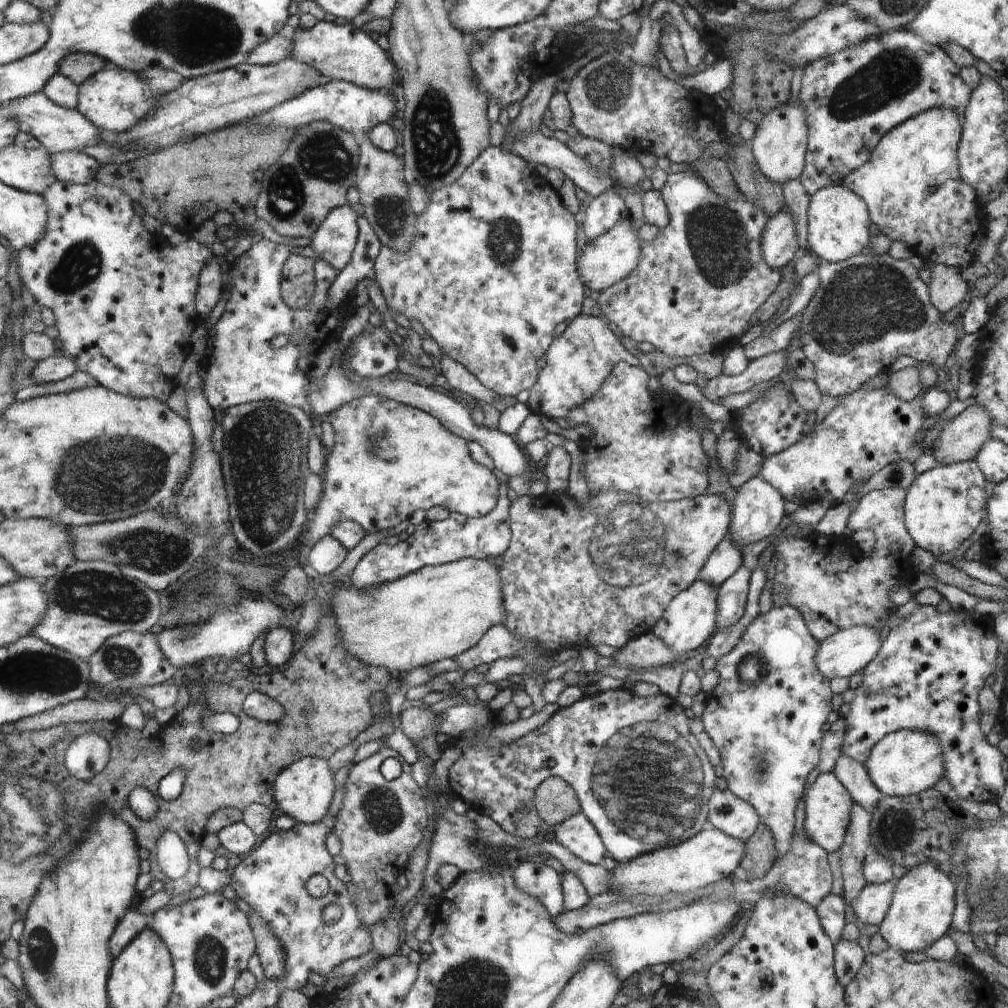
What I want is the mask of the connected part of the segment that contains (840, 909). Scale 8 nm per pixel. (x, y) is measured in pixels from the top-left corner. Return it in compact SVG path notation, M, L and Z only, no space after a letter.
M830 892L816 906L816 910L819 911L819 921L823 923L823 929L833 940L842 936L843 928L846 926L845 904L842 895Z

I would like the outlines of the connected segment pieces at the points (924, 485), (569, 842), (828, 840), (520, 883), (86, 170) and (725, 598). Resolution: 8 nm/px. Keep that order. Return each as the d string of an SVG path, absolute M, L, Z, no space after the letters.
M975 460L937 466L922 474L917 474L907 488L905 526L916 546L928 550L937 559L949 559L958 555L958 552L965 547L964 540L968 536L972 536L972 532L982 524L984 516L987 516L986 500L989 498L986 498L986 494L984 494L986 479Z
M583 813L575 814L556 826L555 837L572 856L588 864L599 865L608 855L600 835Z
M822 772L805 794L804 830L808 838L827 853L836 852L842 846L844 834L847 834L846 828L850 828L854 799L848 791L833 772Z
M522 859L514 870L514 879L516 886L532 894L554 920L567 911L562 879L552 867Z
M85 152L52 153L54 174L60 181L88 184L98 178L103 164Z
M742 565L718 587L716 622L720 630L730 628L744 616L750 577L750 570Z

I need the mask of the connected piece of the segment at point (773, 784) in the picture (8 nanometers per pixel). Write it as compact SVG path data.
M788 605L773 606L766 614L759 614L744 631L742 638L740 638L738 644L734 646L734 650L730 650L726 656L721 656L717 660L715 670L719 674L719 682L716 688L714 688L711 693L707 694L704 712L700 717L703 728L720 753L722 768L724 768L721 778L726 780L726 784L728 784L727 788L730 789L732 794L738 796L738 798L751 803L756 809L756 814L759 814L759 822L770 828L770 832L772 832L772 836L774 837L774 848L776 848L775 862L778 862L778 858L784 856L784 854L792 848L792 838L794 838L795 835L794 824L796 822L796 806L802 798L802 794L804 794L804 784L806 784L808 774L812 772L814 766L819 765L820 756L818 756L818 754L820 754L820 742L823 742L822 726L824 726L828 714L832 712L832 706L830 706L830 698L832 698L830 680L823 674L820 674L820 671L816 668L815 657L818 653L819 646L820 643L812 636L810 628L803 618L802 612L796 610L796 608L792 608L792 606Z

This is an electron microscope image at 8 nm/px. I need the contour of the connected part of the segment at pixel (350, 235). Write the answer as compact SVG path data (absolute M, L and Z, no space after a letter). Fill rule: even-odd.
M349 203L328 213L326 220L310 239L310 246L336 272L350 262L358 238L358 215Z

